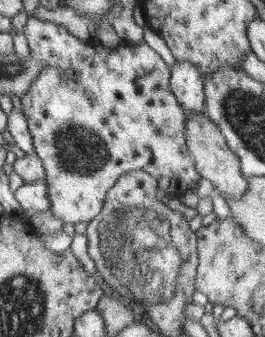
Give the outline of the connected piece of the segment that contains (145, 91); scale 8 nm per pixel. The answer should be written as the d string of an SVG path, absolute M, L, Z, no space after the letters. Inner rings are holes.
M34 16L28 18L24 32L26 34L29 45L31 46L31 53L36 57L42 58L44 62L44 69L42 73L36 77L33 87L30 87L28 94L22 98L21 109L28 119L29 129L33 135L33 142L35 145L33 154L42 161L44 173L46 173L46 187L50 187L50 205L52 209L50 214L58 217L66 223L76 224L82 221L92 221L94 217L98 217L98 213L102 211L102 207L106 207L105 201L109 191L116 185L120 177L128 172L134 170L144 170L150 175L153 175L160 183L160 189L168 191L168 193L178 193L184 195L189 190L198 187L202 174L198 172L196 167L195 157L190 152L188 147L188 138L186 133L186 121L188 121L187 110L181 105L179 98L176 97L174 91L171 89L172 81L172 67L158 56L158 51L154 51L150 45L143 42L138 44L127 44L122 42L117 48L108 48L103 46L94 47L86 40L82 40L75 35L72 35L64 25L59 25L58 22L37 19ZM68 71L76 71L78 73L78 82L68 84L64 83L64 73Z

